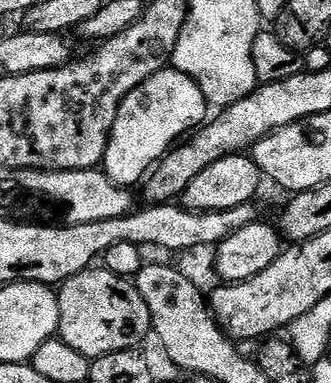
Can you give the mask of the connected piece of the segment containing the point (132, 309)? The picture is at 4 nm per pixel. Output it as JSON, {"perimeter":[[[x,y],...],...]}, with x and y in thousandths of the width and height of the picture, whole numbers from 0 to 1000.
{"perimeter":[[[254,702],[239,718],[184,736],[169,768],[178,791],[172,869],[184,890],[275,937],[335,927],[335,916],[411,911],[438,877],[453,877],[462,846],[432,770],[420,770],[393,726],[347,718],[332,702]]]}

